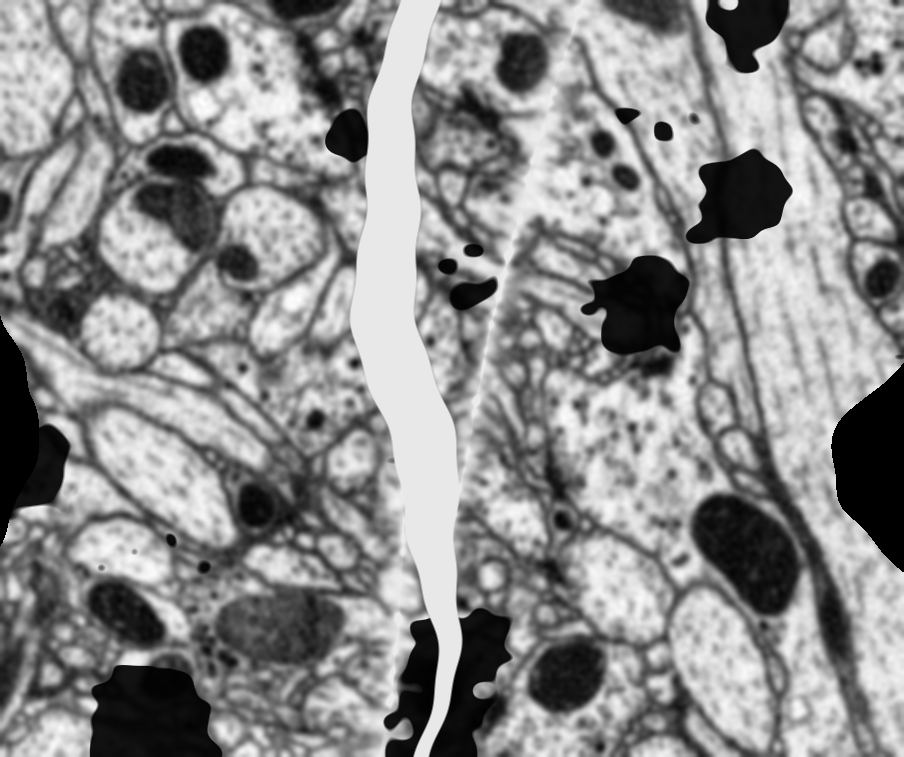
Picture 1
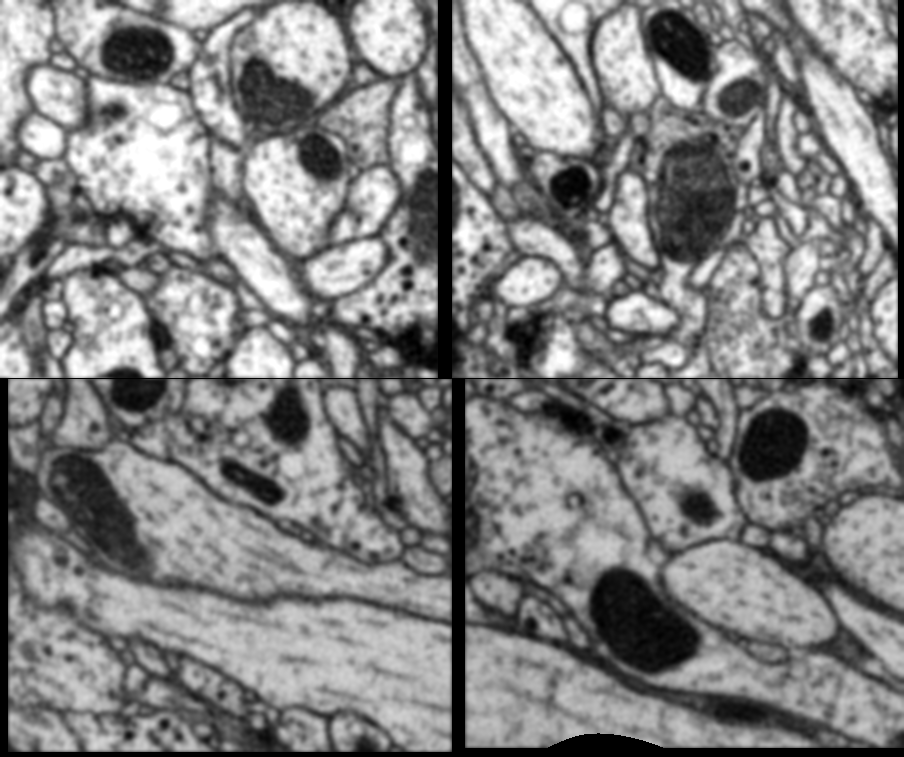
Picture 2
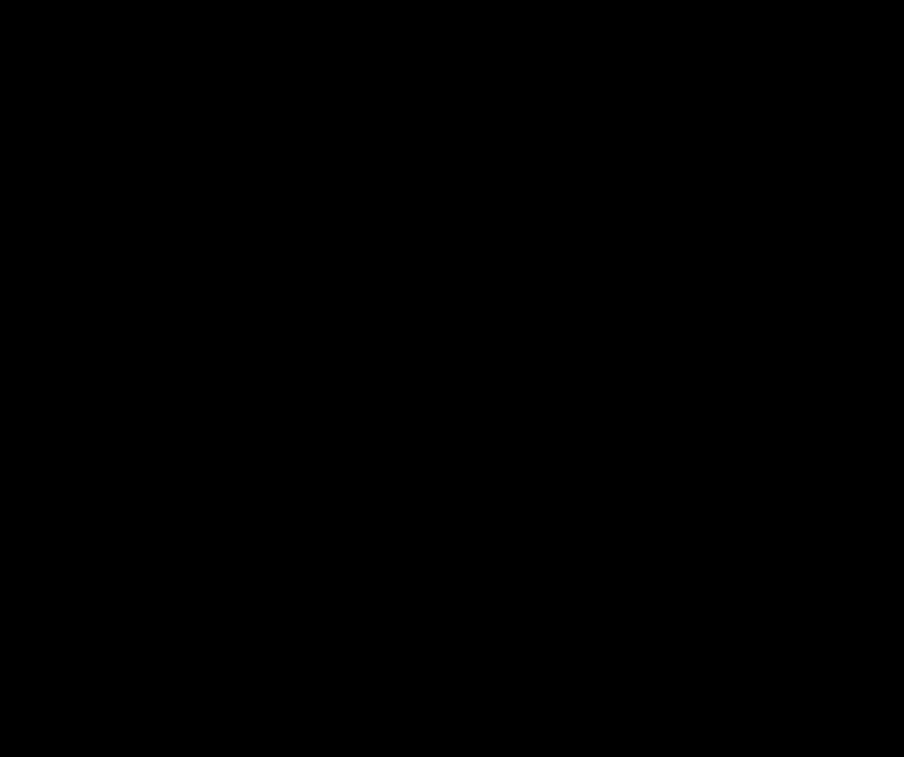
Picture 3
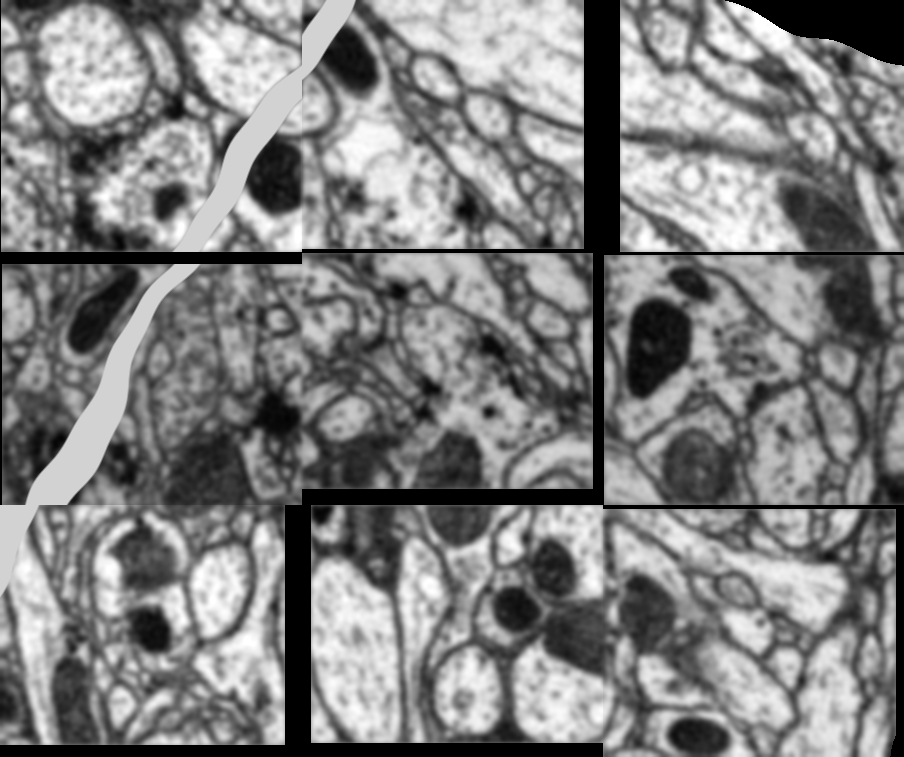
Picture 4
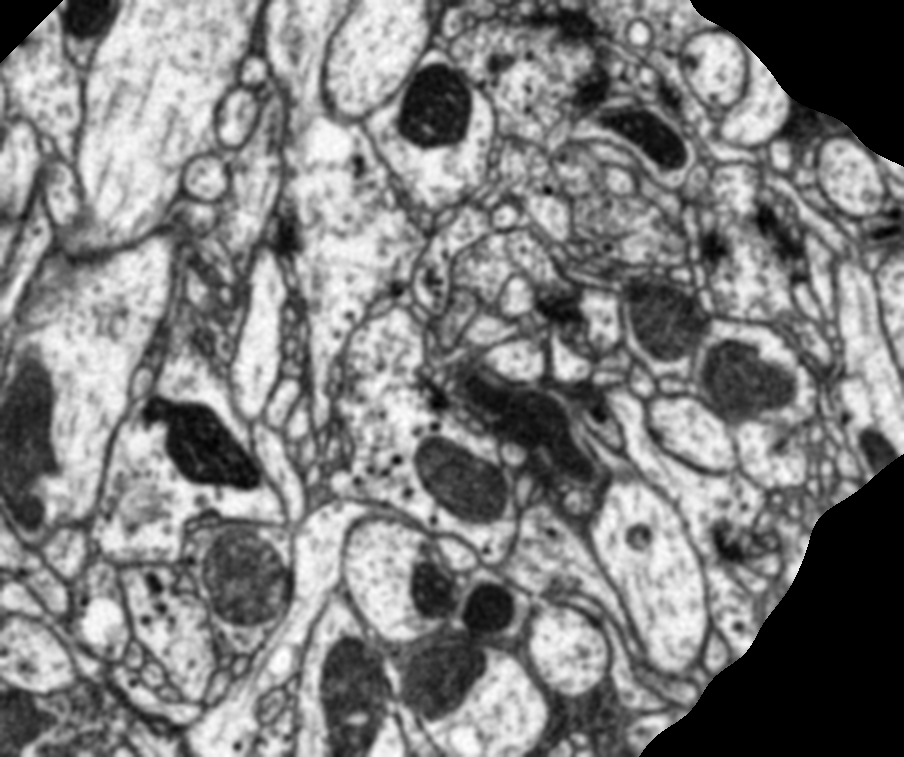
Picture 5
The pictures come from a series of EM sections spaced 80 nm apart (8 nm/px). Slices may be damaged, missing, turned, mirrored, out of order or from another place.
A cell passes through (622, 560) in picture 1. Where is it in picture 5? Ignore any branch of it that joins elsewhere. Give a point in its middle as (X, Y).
(434, 133)

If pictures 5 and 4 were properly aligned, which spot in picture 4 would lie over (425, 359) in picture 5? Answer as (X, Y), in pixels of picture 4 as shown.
(415, 367)

